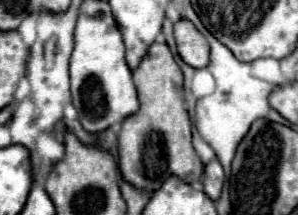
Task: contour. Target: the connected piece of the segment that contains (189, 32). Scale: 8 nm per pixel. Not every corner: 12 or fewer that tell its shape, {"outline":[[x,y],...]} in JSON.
{"outline":[[192,21],[174,23],[180,57],[190,67],[206,67],[210,45]]}

